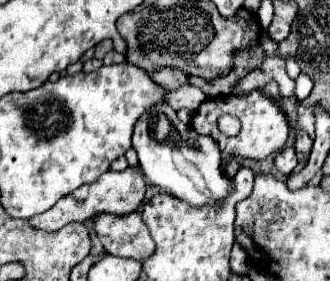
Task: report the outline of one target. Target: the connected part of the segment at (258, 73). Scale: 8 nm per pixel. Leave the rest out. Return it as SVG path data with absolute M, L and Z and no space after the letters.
M265 41L263 49L267 53L267 61L261 67L253 69L245 79L241 79L239 85L235 87L233 95L247 95L251 89L259 89L265 83L275 81L279 85L279 91L285 97L293 97L297 101L297 97L295 97L295 81L287 75L285 61L277 55L277 43Z

